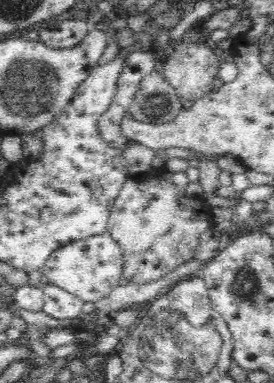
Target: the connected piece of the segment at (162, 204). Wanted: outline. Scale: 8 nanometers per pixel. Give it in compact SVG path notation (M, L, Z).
M129 178L122 184L116 195L109 215L105 230L120 243L126 251L126 266L124 278L130 282L146 282L160 278L173 268L192 258L193 250L198 244L200 234L210 228L210 206L207 202L198 200L196 196L187 196L184 189L174 186L172 180L162 183L158 179L141 181L140 178Z

